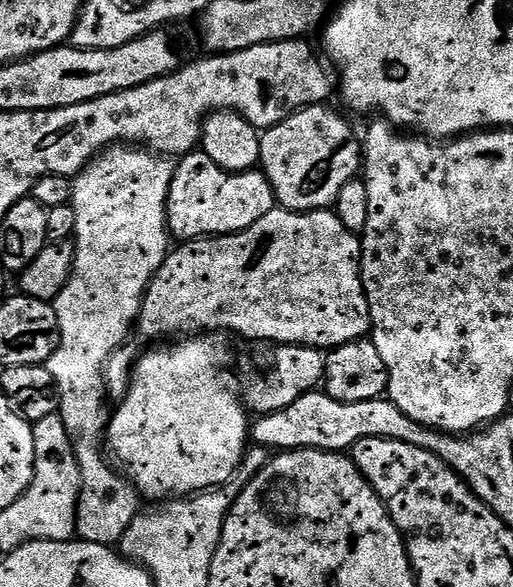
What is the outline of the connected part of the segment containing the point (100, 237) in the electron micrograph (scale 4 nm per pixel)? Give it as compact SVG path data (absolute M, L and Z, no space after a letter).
M113 145L104 148L72 179L70 206L74 209L76 226L72 272L54 300L60 343L46 366L54 377L56 392L60 395L58 414L66 425L72 448L78 457L80 496L76 506L75 538L107 547L119 544L126 529L130 529L130 521L134 521L134 517L142 510L142 496L132 480L117 470L106 450L110 418L110 403L108 407L109 400L106 398L106 368L109 357L125 346L127 339L124 338L139 320L140 307L150 281L168 256L168 194L175 172L176 163L171 158L157 155L140 145Z

